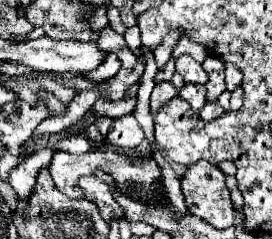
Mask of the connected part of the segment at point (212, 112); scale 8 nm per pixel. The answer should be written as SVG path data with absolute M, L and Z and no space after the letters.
M206 103L204 109L202 109L202 113L200 113L200 117L202 117L204 121L212 121L212 119L224 115L224 113L226 113L226 111L224 111L218 103Z

